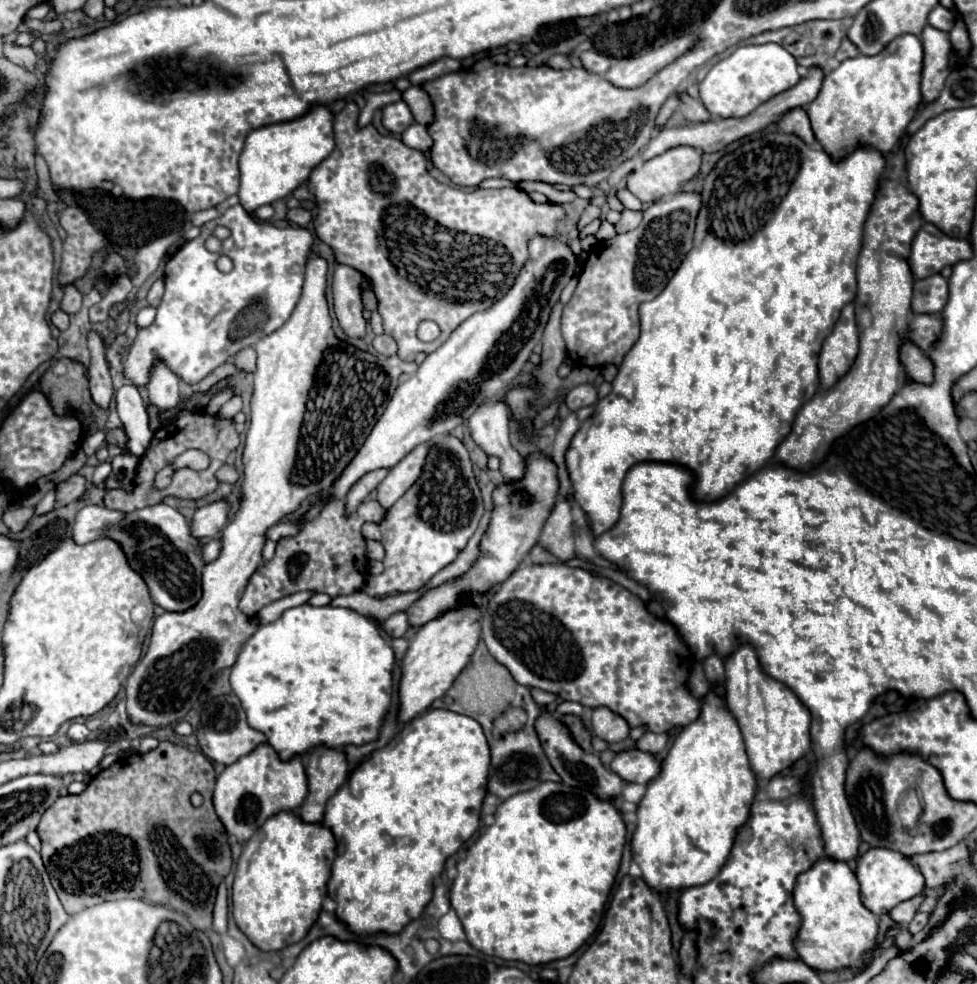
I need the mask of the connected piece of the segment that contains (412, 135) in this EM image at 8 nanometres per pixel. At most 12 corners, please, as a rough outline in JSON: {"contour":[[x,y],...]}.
{"contour":[[412,124],[402,134],[404,144],[428,152],[432,138],[428,128]]}

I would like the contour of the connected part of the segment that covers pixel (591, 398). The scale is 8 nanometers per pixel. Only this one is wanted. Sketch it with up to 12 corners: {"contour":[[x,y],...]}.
{"contour":[[580,384],[566,394],[574,412],[598,400],[592,384]]}

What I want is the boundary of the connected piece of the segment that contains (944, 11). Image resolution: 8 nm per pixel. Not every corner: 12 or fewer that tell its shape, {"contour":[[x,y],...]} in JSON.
{"contour":[[938,6],[928,14],[928,24],[950,32],[954,16]]}

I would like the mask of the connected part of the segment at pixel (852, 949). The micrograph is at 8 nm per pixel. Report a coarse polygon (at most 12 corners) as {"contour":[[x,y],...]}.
{"contour":[[850,866],[798,874],[794,938],[810,968],[852,968],[878,916]]}

